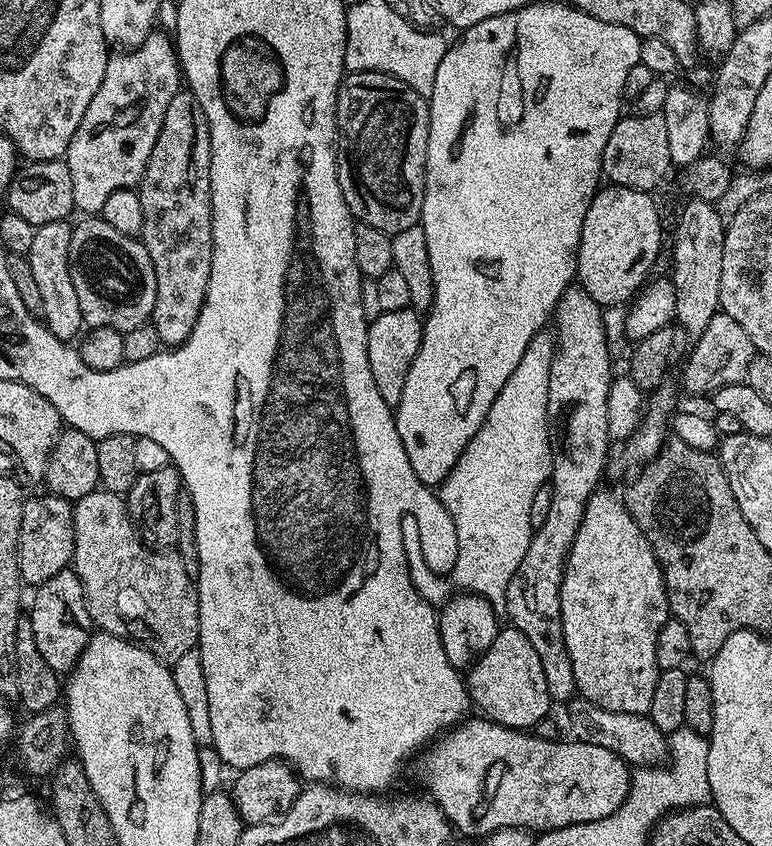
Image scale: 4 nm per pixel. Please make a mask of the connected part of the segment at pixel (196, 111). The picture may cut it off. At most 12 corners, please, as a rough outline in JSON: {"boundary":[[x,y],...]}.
{"boundary":[[170,98],[138,191],[161,345],[190,338],[212,261],[210,130]]}

